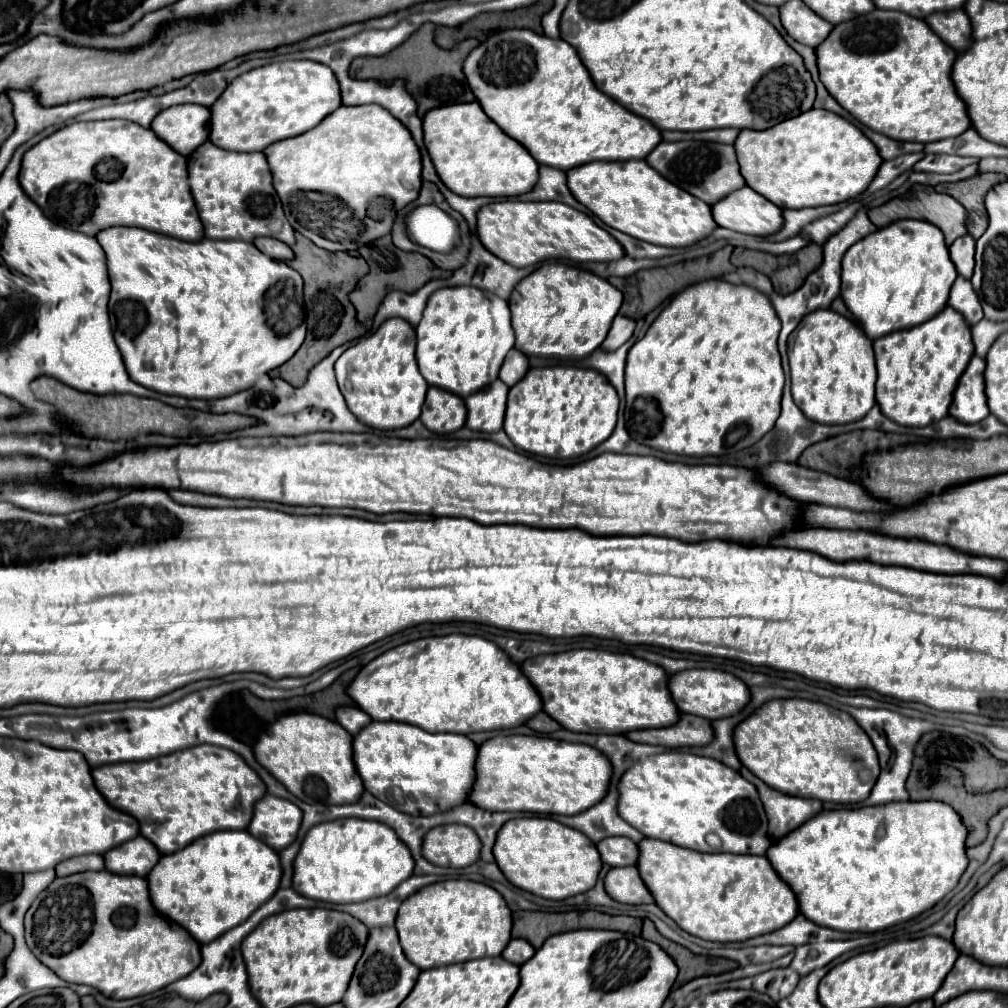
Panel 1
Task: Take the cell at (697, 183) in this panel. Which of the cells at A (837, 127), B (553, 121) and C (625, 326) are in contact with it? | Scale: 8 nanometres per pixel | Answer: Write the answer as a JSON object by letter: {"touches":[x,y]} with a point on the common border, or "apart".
{"A":{"touches":[739,165]},"B":{"touches":[652,148]},"C":"apart"}

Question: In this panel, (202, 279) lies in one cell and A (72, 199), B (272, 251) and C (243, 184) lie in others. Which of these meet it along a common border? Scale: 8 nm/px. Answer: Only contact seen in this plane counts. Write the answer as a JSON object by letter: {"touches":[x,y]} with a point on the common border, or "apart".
{"A":{"touches":[150,231]},"B":{"touches":[268,255]},"C":{"touches":[228,239]}}

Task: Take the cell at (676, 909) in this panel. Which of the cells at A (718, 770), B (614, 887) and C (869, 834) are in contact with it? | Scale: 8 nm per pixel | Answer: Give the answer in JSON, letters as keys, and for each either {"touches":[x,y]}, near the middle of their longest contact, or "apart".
{"A":{"touches":[701,851]},"B":{"touches":[644,883]},"C":{"touches":[783,881]}}

